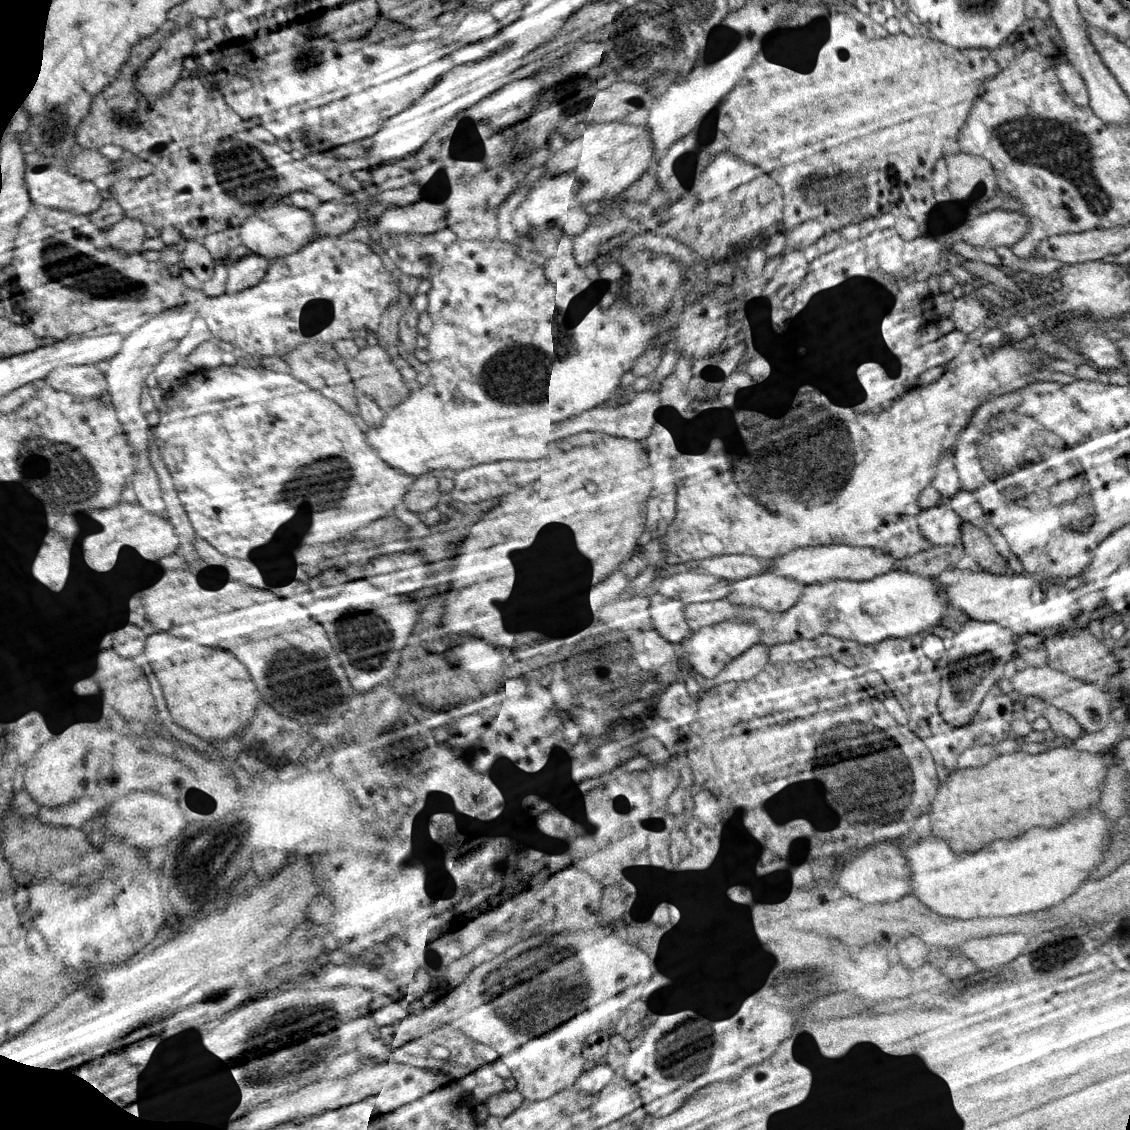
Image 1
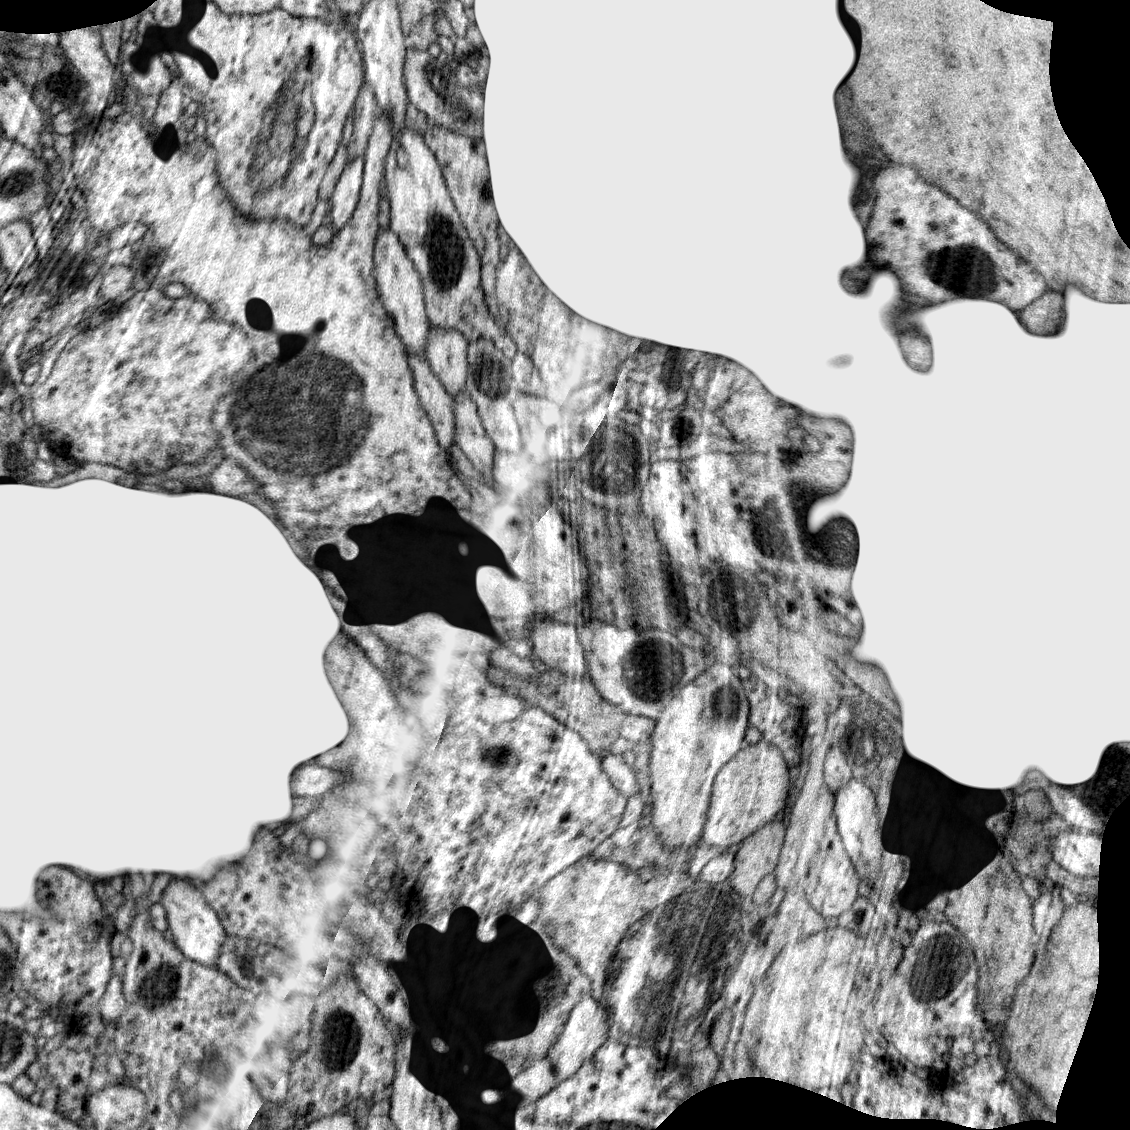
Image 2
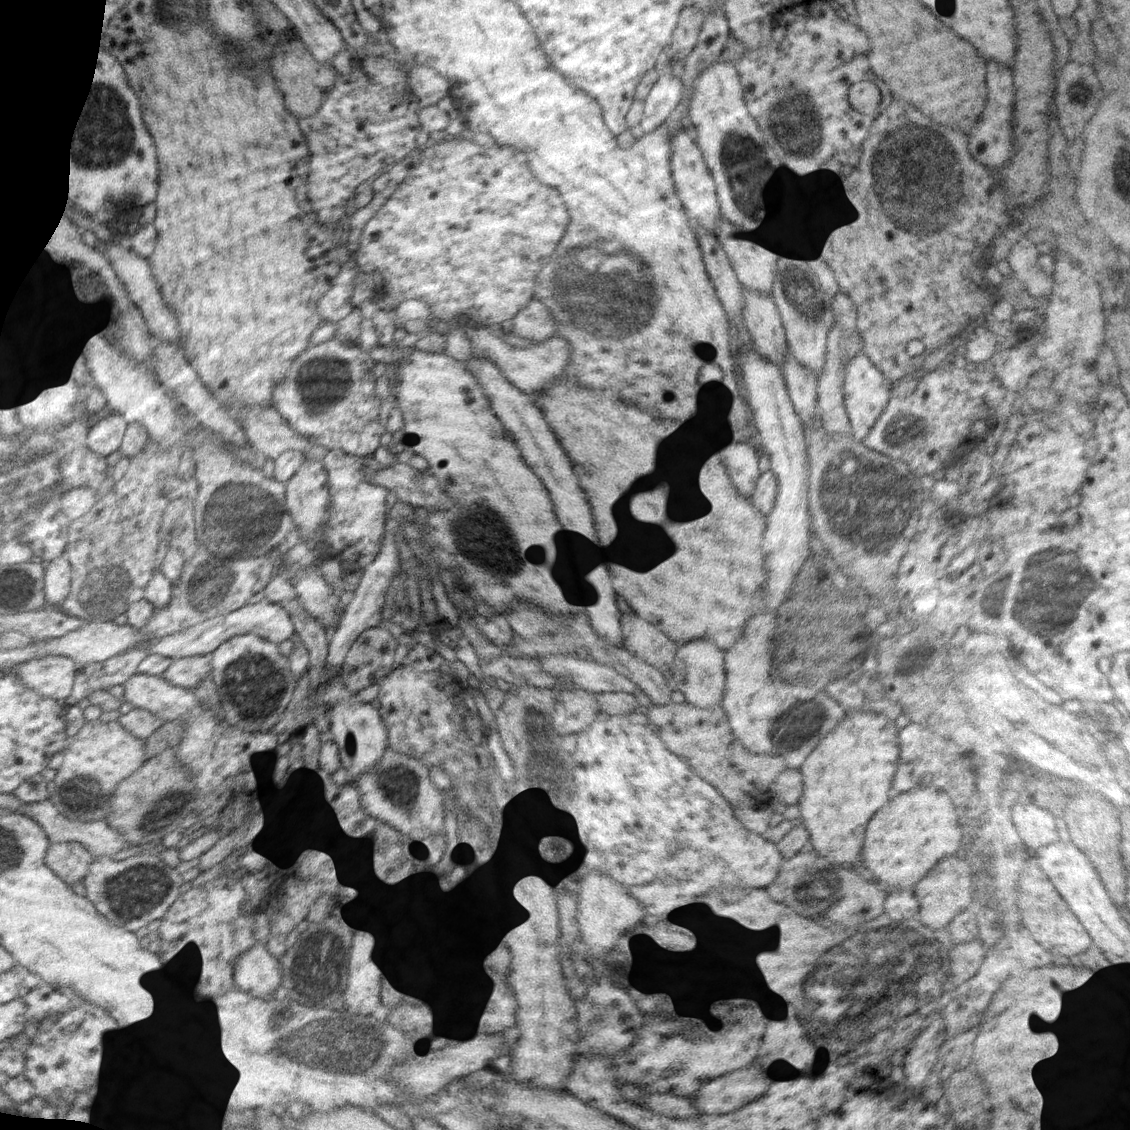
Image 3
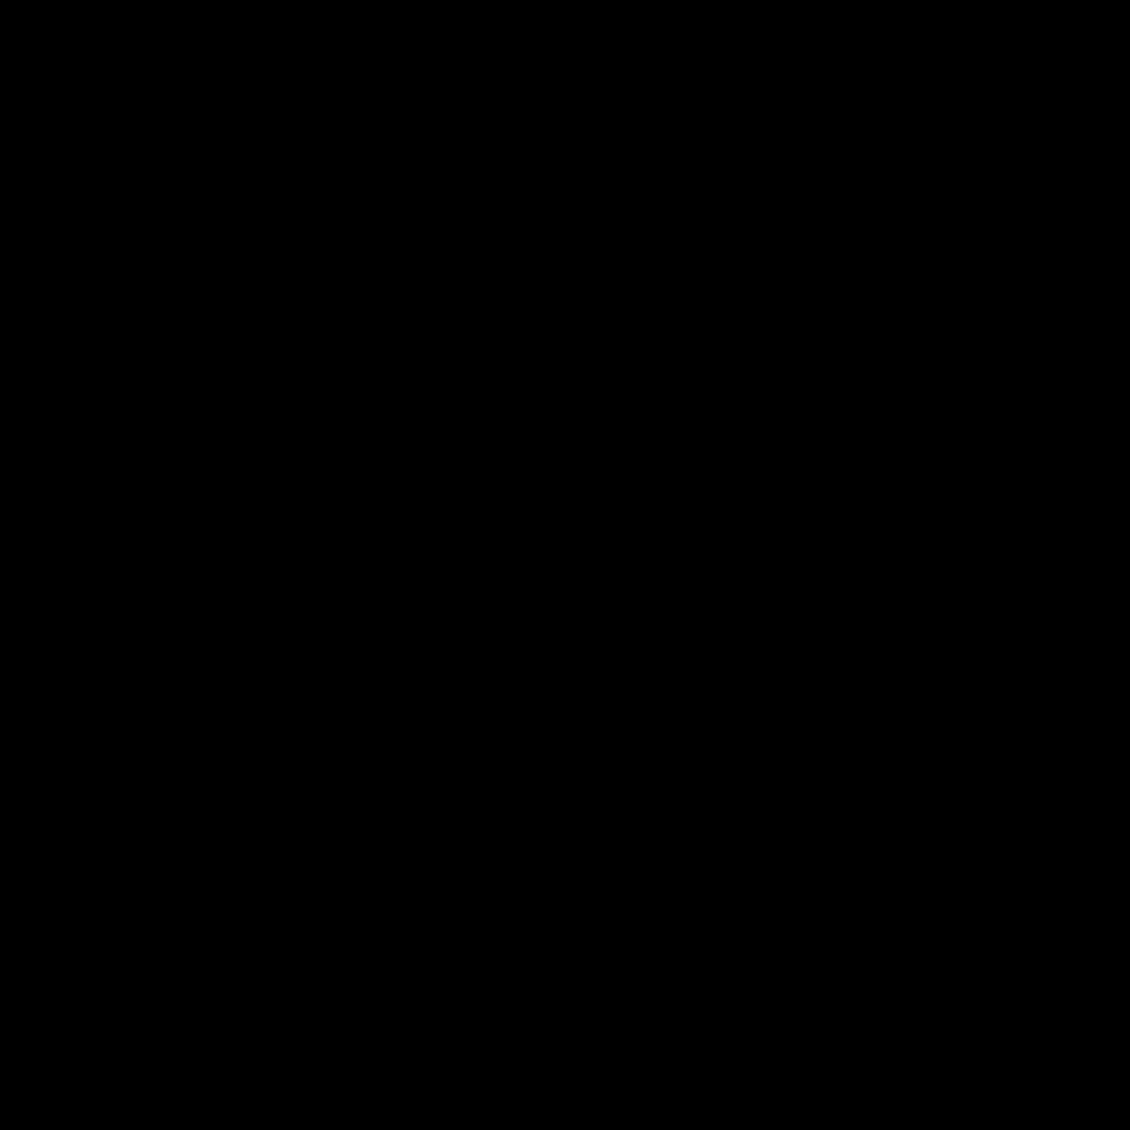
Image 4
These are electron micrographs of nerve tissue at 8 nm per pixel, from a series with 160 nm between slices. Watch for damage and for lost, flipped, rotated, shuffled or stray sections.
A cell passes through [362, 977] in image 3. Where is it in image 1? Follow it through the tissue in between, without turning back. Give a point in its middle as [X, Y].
[49, 188]

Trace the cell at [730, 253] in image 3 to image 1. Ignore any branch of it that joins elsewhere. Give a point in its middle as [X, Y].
[775, 592]

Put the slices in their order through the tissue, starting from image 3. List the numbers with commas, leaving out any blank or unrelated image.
3, 2, 1

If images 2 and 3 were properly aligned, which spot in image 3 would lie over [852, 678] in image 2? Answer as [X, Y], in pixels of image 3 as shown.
[1026, 731]

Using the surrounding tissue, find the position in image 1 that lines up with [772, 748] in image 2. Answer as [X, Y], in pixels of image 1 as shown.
[244, 728]

